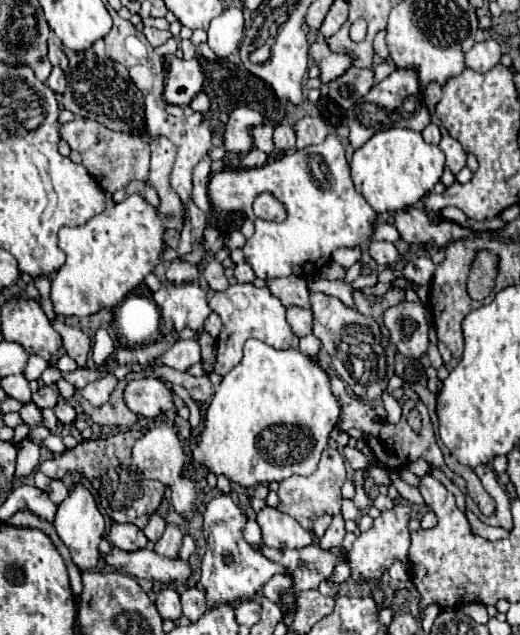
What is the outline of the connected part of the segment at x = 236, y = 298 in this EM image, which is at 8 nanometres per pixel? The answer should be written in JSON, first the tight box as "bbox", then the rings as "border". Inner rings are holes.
{"bbox":[210,283,292,375],"border":[[[236,283],[226,291],[216,293],[210,299],[210,309],[216,311],[222,319],[222,331],[216,341],[216,365],[218,375],[226,375],[242,359],[242,347],[246,339],[256,337],[274,349],[288,349],[292,343],[292,329],[286,321],[286,307],[278,297],[270,293],[268,287],[254,287],[252,283]]]}

